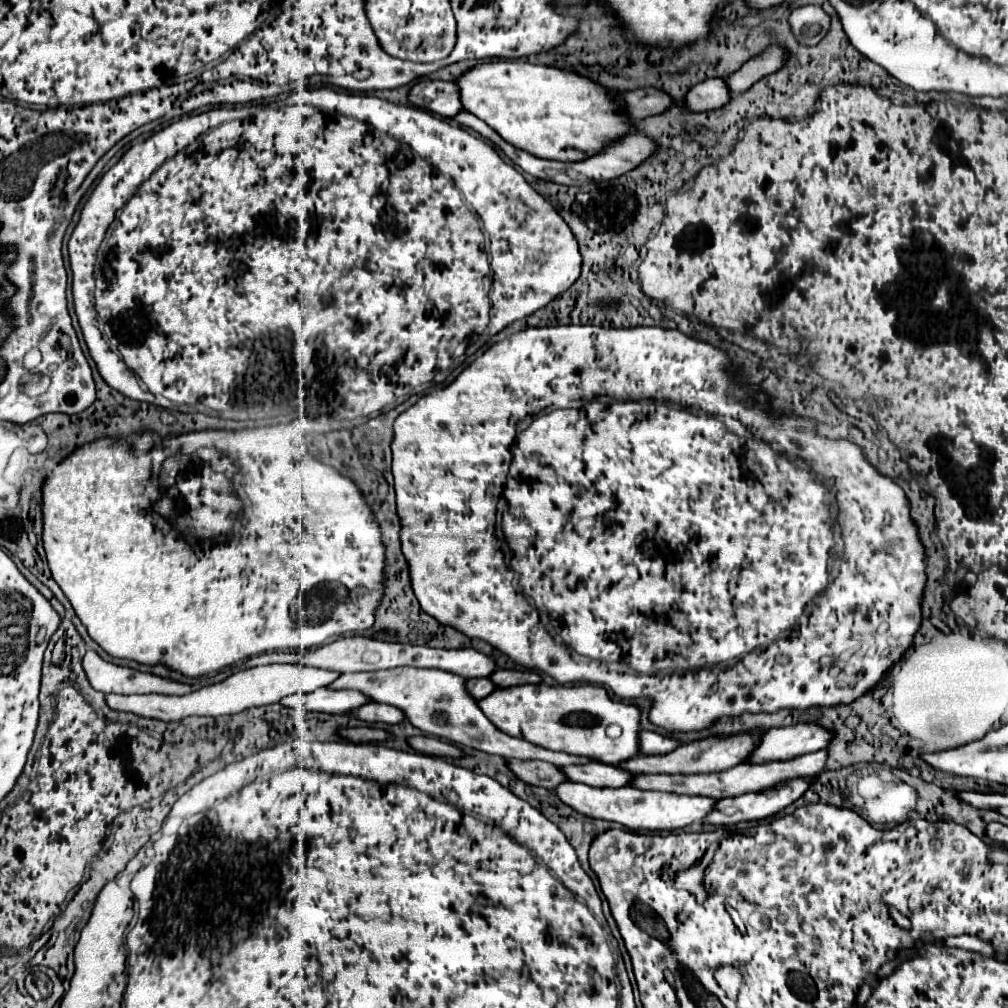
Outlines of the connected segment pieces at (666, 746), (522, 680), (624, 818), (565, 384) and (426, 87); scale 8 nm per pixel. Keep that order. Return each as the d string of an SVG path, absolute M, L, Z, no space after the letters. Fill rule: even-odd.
M641 731L641 753L645 755L663 755L679 747L679 741L671 735L659 735L653 731Z
M497 669L497 673L493 673L491 679L497 687L515 687L515 685L539 685L543 679L533 673L533 671L507 671L507 669Z
M569 783L559 785L557 797L561 797L563 803L571 805L579 813L593 817L593 819L605 819L621 823L629 829L647 829L647 831L675 831L683 829L691 823L701 823L713 809L717 799L701 797L701 795L677 795L677 793L663 793L663 791L641 791L635 787L621 787L621 789L599 789L589 787L583 783Z
M569 325L569 327L529 327L529 329L525 329L525 331L519 331L519 333L515 333L515 335L511 335L511 337L507 337L507 339L503 339L503 341L499 341L499 343L495 343L495 345L493 345L493 347L489 347L489 349L487 349L487 351L485 351L485 353L483 353L483 355L481 355L481 357L477 357L477 359L475 359L475 361L473 361L473 363L471 363L471 365L469 365L469 367L467 367L467 369L463 369L463 371L461 371L461 375L459 375L459 377L457 377L457 379L455 379L455 381L453 381L453 383L451 383L451 385L447 385L447 387L445 387L445 389L435 389L435 391L433 391L433 393L429 393L429 395L425 395L425 397L423 397L423 399L421 399L421 401L417 401L417 403L415 403L415 405L413 405L413 407L411 407L411 409L407 409L407 411L405 411L405 413L401 413L401 415L399 415L399 417L397 417L397 419L395 419L395 425L393 425L393 429L395 429L395 439L393 439L393 443L391 443L391 449L393 449L393 477L395 477L395 493L397 493L397 515L399 515L399 523L401 523L401 531L399 531L399 539L401 539L401 551L403 551L403 555L405 555L405 559L407 559L407 565L409 565L409 577L411 577L411 587L413 587L413 593L415 593L415 597L417 597L417 601L419 601L419 605L421 605L421 609L423 609L423 611L425 611L425 613L429 613L429 615L431 615L431 617L435 617L435 619L437 619L437 621L439 621L439 623L443 623L443 625L451 625L451 627L455 627L455 629L457 629L457 631L461 631L461 633L465 633L465 635L467 635L467 637L477 637L477 639L483 639L483 641L487 641L487 643L489 643L489 645L493 645L493 647L495 647L495 649L499 649L499 651L501 651L501 653L505 653L505 655L509 655L509 657L511 657L511 659L513 659L513 661L515 661L515 663L517 663L517 665L521 665L521 667L525 667L525 669L533 669L533 671L537 671L537 669L539 669L539 671L543 671L543 673L549 673L549 675L551 675L551 677L555 677L555 679L557 679L557 681L559 681L559 684L562 684L562 685L564 685L564 684L572 684L572 685L576 685L576 684L586 684L586 683L593 683L593 685L607 685L607 687L611 687L611 691L613 691L613 693L615 693L615 695L617 695L617 697L629 697L629 699L635 699L635 697L651 697L651 699L653 699L653 709L651 709L651 713L649 713L649 719L651 719L651 723L655 723L655 725L659 725L659 727L663 727L663 729L667 729L667 731L697 731L697 729L705 729L705 727L709 727L709 725L713 725L713 723L715 723L715 721L717 721L717 719L719 719L719 717L723 717L723 715L733 715L733 717L735 717L735 715L741 715L741 713L745 713L745 711L751 711L751 713L757 713L757 711L767 711L767 713L773 713L773 711L779 711L779 709L807 709L807 707L813 707L813 705L837 705L837 703L851 703L851 701L855 701L855 699L857 699L857 697L861 697L861 695L863 695L863 693L865 693L865 691L869 691L869 689L871 689L871 687L875 687L875 683L877 683L877 681L879 681L879 679L881 679L881 675L883 675L883 673L885 673L885 669L889 669L889 667L891 667L891 665L893 665L893 663L895 663L895 661L897 661L897 659L899 659L899 657L901 657L901 655L903 655L903 651L905 651L905 649L907 649L907 647L909 647L909 643L911 643L911 639L913 639L913 635L915 635L915 633L917 633L917 629L919 629L919 623L921 623L921 593L923 593L923 585L925 585L925 561L923 561L923 545L921 545L921 541L919 541L919 535L917 535L917 527L915 527L915 525L913 525L913 521L911 521L911 517L909 517L909 501L907 501L907 497L905 497L905 493L903 493L903 489L901 489L901 487L899 487L899 485L897 485L897 483L895 483L895 481L891 481L891 479L889 479L889 477L883 477L883 475L879 475L879 473L877 473L877 471L875 471L875 469L873 469L873 467L871 467L871 465L869 465L869 463L867 463L867 461L865 461L865 459L863 459L863 453L861 453L861 449L859 449L859 447L857 447L857 445L853 445L853 443L847 443L847 441L829 441L829 438L827 438L827 437L825 437L825 436L822 436L822 435L820 435L820 434L818 434L818 433L817 433L817 432L816 432L816 426L817 426L817 424L816 424L816 421L815 421L815 420L814 420L814 419L812 419L812 418L807 418L807 417L799 417L799 416L795 416L795 415L794 415L794 414L781 414L781 415L779 415L779 416L772 416L772 415L770 415L770 414L769 414L769 413L768 413L768 412L767 412L767 411L765 411L765 409L766 409L766 408L767 408L767 406L768 406L768 405L769 405L769 396L768 396L768 395L767 395L767 394L766 394L766 393L765 393L765 392L763 392L763 391L761 391L761 387L760 387L760 385L757 385L757 384L756 384L756 385L745 385L745 389L747 389L747 390L746 390L746 391L745 391L745 392L744 392L744 391L742 391L742 390L741 390L741 389L742 389L742 388L743 388L743 385L742 385L742 384L741 384L741 383L739 383L739 382L735 382L735 381L736 381L736 380L735 380L735 376L734 376L734 375L730 375L730 374L729 374L729 372L728 372L728 371L727 371L727 369L726 369L726 367L727 367L727 366L728 366L728 365L729 365L729 362L730 362L730 361L729 361L729 359L727 359L727 355L725 355L725 351L721 351L721 349L715 349L715 347L711 347L711 345L707 345L707 343L701 343L701 341L695 341L695 339L691 339L691 337L687 337L687 335L683 335L683 333L679 333L679 331L665 331L665 329L661 329L661 327L635 327L635 329L603 329L603 327L591 327L591 325ZM727 389L731 389L731 391L732 391L732 392L731 392L731 394L732 394L732 397L747 397L747 398L750 398L750 397L753 397L753 398L754 398L754 399L756 399L756 402L757 402L757 406L756 406L756 407L755 407L755 408L747 408L747 407L743 407L743 405L739 405L739 403L737 403L737 401L733 401L733 399L729 399L729 397L727 397ZM609 397L611 397L611 399L617 399L617 401L647 401L647 399L649 399L649 401L657 401L657 403L659 403L659 401L671 401L671 403L673 403L673 405L679 405L679 407L669 407L669 405L665 405L665 403L659 403L659 407L657 407L657 403L645 403L645 405L641 405L641 403L615 403L615 405L613 405L613 401L611 401L611 399L609 399ZM559 399L569 399L569 401L575 401L575 399L595 399L595 401L591 401L591 405L587 405L587 409L557 409L557 411L553 411L553 413L547 413L547 415L539 415L539 413L543 413L543 411L545 411L545 409L549 409L549 407L551 407L551 405L553 405L553 403L555 403L555 401L559 401ZM693 405L695 405L695 407L699 407L699 409L701 409L701 411L705 411L705 413L707 413L707 415L703 415L703 413L693 413L693 411L691 411L691 409L683 409L683 407L693 407ZM533 415L539 415L539 417L535 417L535 419L533 419L533 423L531 423L531 425L529 425L529 427L527 427L527 429L525 429L525 431L521 431L521 433L519 433L519 429L521 429L521 423L523 423L523 421L525 421L525 417L533 417ZM730 418L731 418L731 419L734 419L734 420L736 420L736 421L737 421L737 422L739 422L739 423L738 423L738 424L735 424L735 432L734 432L734 433L735 433L735 434L737 434L737 435L739 435L739 436L745 436L745 435L746 435L746 436L747 436L747 437L750 437L750 438L753 438L753 439L757 439L757 441L745 441L745 437L733 437L733 433L725 433L725 429L723 429L723 425L725 425L725 421L727 421L727 419L730 419ZM823 475L825 475L825 483L827 483L827 485L831 485L831 487L833 487L833 489L831 489L831 493L829 493L829 495L827 495L827 499L825 499L825 493L826 493L826 492L825 492L825 491L826 491L826 490L828 490L828 488L827 488L827 485L824 485L824 486L825 486L825 487L823 487L823 479L822 479L822 478L823 478ZM823 497L824 497L824 500L825 500L825 503L827 503L827 505L829 505L829 511L831 511L831 515L833 515L833 517L835 517L835 521L837 521L837 522L836 522L836 524L835 524L835 525L836 525L836 526L837 526L837 527L841 527L841 529L842 529L842 536L843 536L843 540L844 540L844 543L845 543L845 545L843 545L843 547L841 547L841 551L839 551L839 574L838 574L838 575L837 575L837 577L835 577L835 578L833 578L833 579L832 579L832 580L831 580L831 581L829 581L829 571L828 571L828 570L829 570L829 568L830 568L830 566L831 566L831 565L832 565L832 563L833 563L833 559L832 559L832 558L831 558L831 556L830 556L830 551L831 551L831 550L832 550L832 548L834 548L834 545L835 545L835 544L836 544L836 537L835 537L835 534L834 534L834 529L833 529L833 526L832 526L832 524L831 524L831 523L829 523L829 522L831 522L831 517L829 517L829 513L827 513L827 509L825 509L825 503L824 503L824 500L823 500ZM497 512L498 512L498 513L499 513L499 514L503 514L503 533L505 533L505 539L507 539L507 543L509 543L509 547L511 547L511 551L513 551L513 559L511 559L511 567L513 567L513 569L515 569L515 571L517 571L517 573L519 573L519 575L521 575L521 585L523 585L523 591L525 591L525 593L527 593L527 595L529 595L529 597L531 597L531 599L533 599L533 603L535 603L535 605L537 605L537 609L535 609L535 607L531 607L531 605L529 605L529 603L527 603L527 599L525 599L525 595L519 595L519 593L517 593L517 591L515 591L515 589L513 589L513 585L511 585L511 581L513 581L513 571L511 571L511 569L509 569L509 567L507 567L507 565L505 565L505 561L503 561L503 551L502 551L502 550L501 550L501 547L502 547L502 542L501 542L501 540L500 540L500 539L499 539L499 537L497 537L497 531L495 531L495 513L497 513ZM805 609L813 609L813 611L811 611L811 615L809 615L809 621L807 621L807 623L805 623L805 625L797 625L797 621L799 621L799 619L801 619L801 617L803 617L803 613L805 613ZM541 613L547 613L547 615L549 615L549 621L551 621L551 625L555 625L555 629L557 629L557 633L559 633L559 635L561 635L561 639L563 639L563 641L561 641L561 643L557 643L557 641L555 641L555 639L553 639L553 637L551 637L551 635L549 635L549 631L547 631L547 629L545 629L545 628L544 628L544 627L543 627L543 626L542 626L542 624L541 624L541 617L539 617L539 615L541 615ZM757 647L759 647L759 649L763 649L763 651L765 651L765 653L751 653L751 651L753 651L753 649L757 649ZM847 651L849 651L849 661L845 661L845 665L841 665L841 673L837 673L837 675L829 675L829 665L825 665L825 663L823 663L823 657L839 657L839 655L841 655L841 653L847 653Z
M421 81L411 89L409 101L415 107L429 109L431 113L437 113L447 119L453 119L457 113L463 111L459 87L449 81Z

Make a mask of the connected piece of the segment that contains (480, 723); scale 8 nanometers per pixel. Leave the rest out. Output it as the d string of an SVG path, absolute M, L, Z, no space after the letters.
M395 667L387 671L371 671L371 673L345 673L341 675L331 689L357 689L361 693L367 693L377 703L387 703L393 707L399 707L407 719L421 729L427 735L441 737L449 743L459 743L477 751L495 753L505 759L539 759L553 763L557 767L567 765L585 765L589 759L575 757L567 753L555 753L543 747L537 747L525 739L509 737L507 733L499 731L479 709L477 701L467 691L467 679L457 677L447 671L439 669L417 669L417 667Z

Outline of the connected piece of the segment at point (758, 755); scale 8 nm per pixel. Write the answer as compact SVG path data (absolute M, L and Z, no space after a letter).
M795 723L789 727L769 729L749 761L785 761L819 749L827 749L835 733L817 723Z

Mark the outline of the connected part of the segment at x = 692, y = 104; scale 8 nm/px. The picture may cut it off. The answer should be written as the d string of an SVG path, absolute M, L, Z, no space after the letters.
M715 77L715 79L705 79L703 83L695 85L689 93L687 93L687 107L691 111L709 111L709 109L717 109L723 107L731 101L731 93L729 93L729 85L723 77Z

